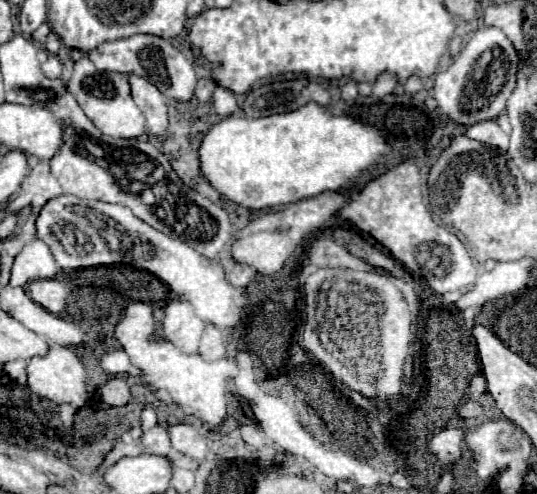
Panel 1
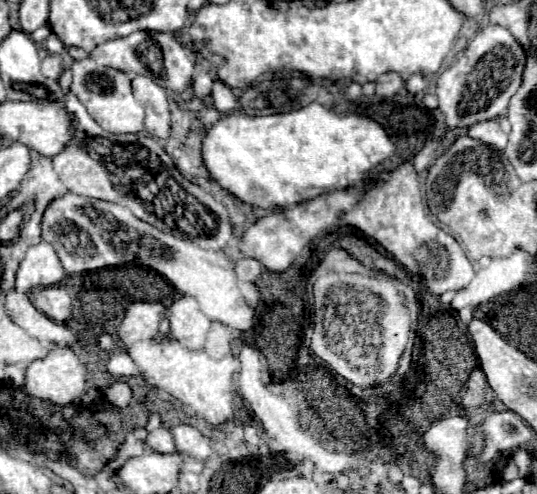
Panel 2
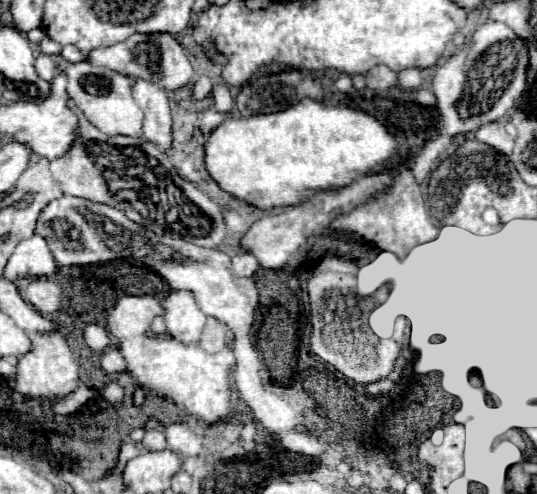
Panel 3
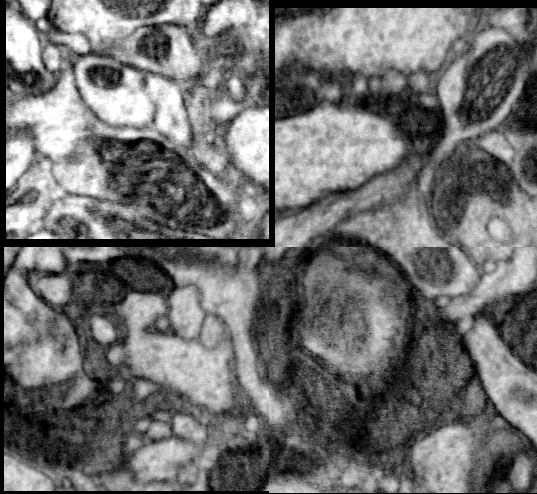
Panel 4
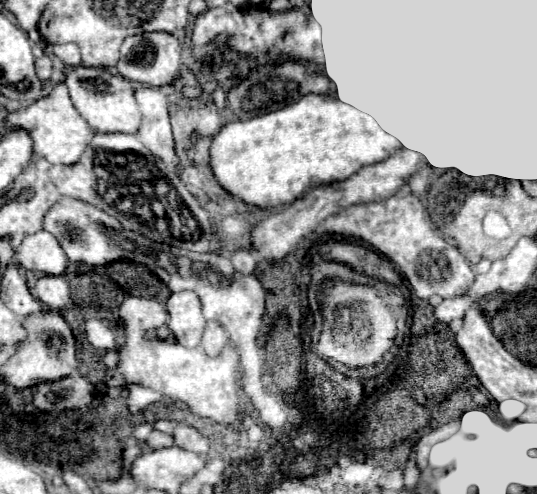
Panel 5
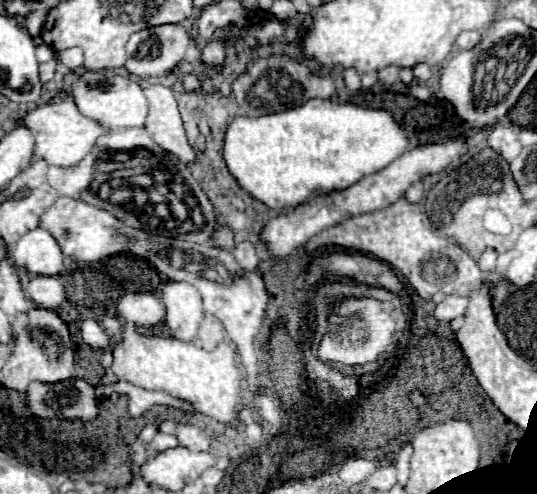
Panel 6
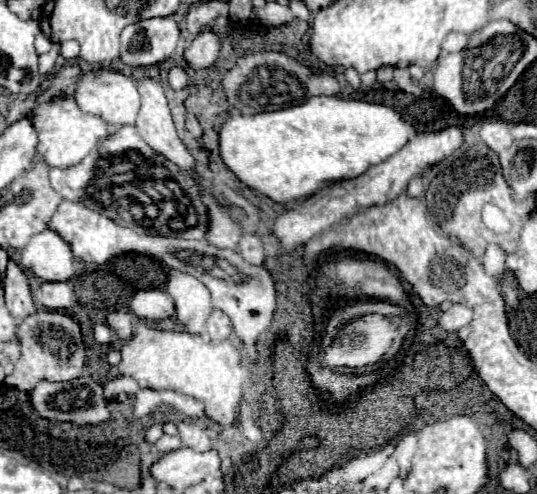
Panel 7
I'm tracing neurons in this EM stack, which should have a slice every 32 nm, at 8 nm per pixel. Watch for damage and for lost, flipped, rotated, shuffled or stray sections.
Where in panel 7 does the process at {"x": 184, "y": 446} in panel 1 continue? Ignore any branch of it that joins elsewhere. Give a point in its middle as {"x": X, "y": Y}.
{"x": 197, "y": 439}

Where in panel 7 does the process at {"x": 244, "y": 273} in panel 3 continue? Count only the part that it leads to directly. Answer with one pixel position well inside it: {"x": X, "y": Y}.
{"x": 251, "y": 249}

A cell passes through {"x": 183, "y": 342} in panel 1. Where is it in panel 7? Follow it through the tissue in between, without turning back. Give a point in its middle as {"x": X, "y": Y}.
{"x": 193, "y": 300}

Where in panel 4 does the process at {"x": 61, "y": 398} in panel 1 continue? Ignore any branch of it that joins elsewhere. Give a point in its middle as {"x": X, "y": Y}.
{"x": 55, "y": 356}

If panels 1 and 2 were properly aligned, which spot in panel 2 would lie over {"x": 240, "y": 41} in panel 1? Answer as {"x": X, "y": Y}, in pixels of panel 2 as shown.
{"x": 240, "y": 39}

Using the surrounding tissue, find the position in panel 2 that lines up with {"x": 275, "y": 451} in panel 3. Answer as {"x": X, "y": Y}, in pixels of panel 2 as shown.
{"x": 274, "y": 451}

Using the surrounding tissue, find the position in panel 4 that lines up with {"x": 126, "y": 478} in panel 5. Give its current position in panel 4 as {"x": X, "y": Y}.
{"x": 130, "y": 472}

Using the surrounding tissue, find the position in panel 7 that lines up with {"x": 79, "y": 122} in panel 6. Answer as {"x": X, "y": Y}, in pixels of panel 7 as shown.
{"x": 77, "y": 119}

